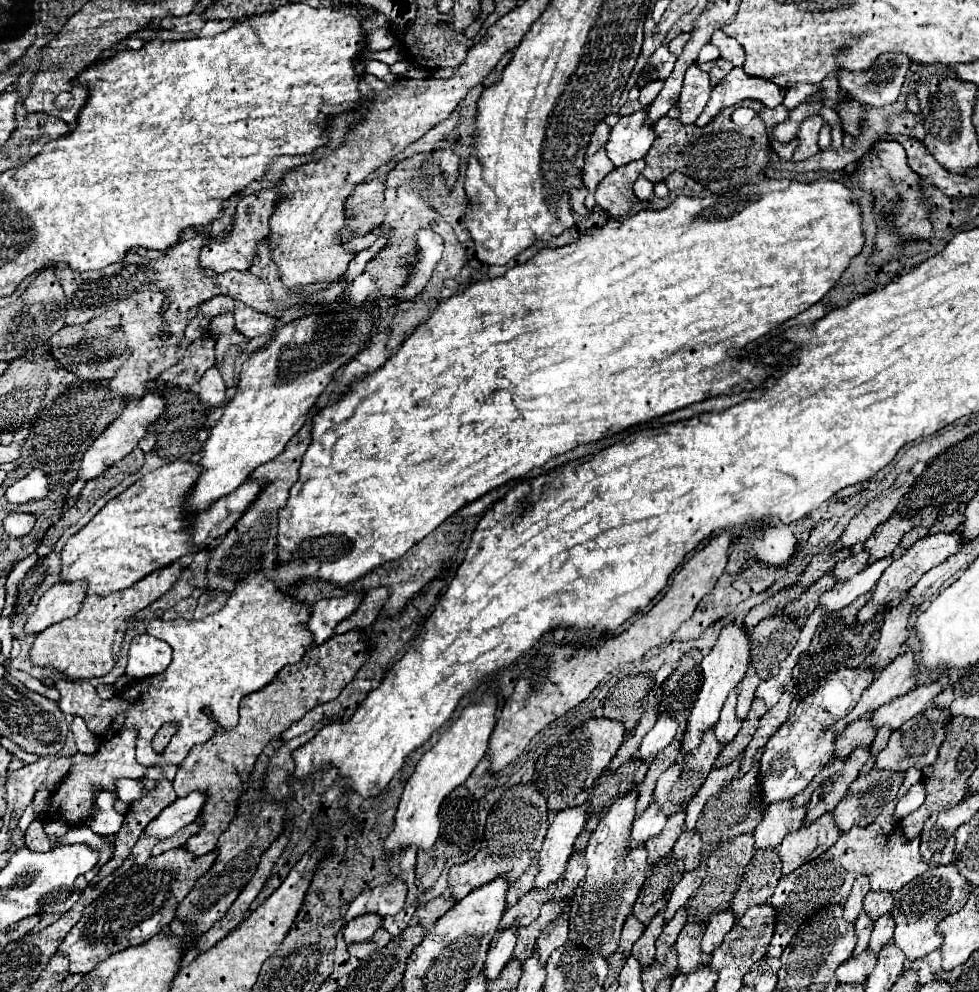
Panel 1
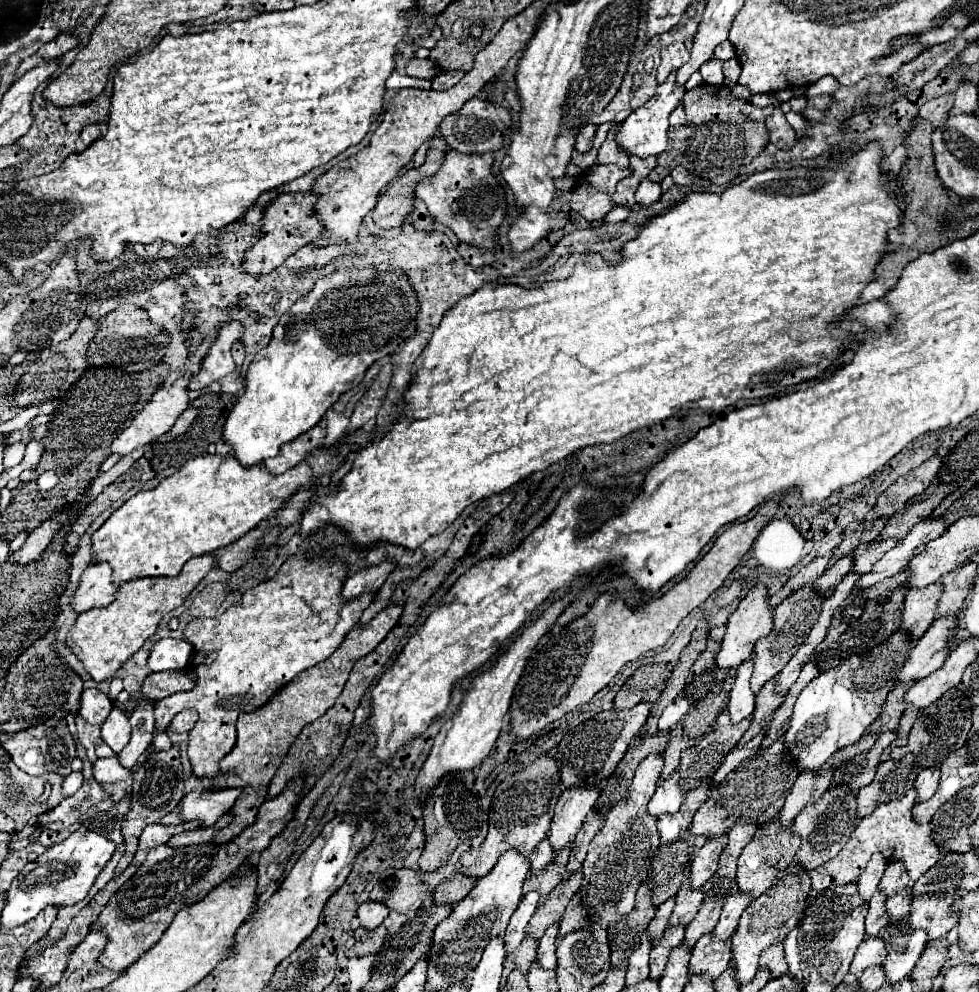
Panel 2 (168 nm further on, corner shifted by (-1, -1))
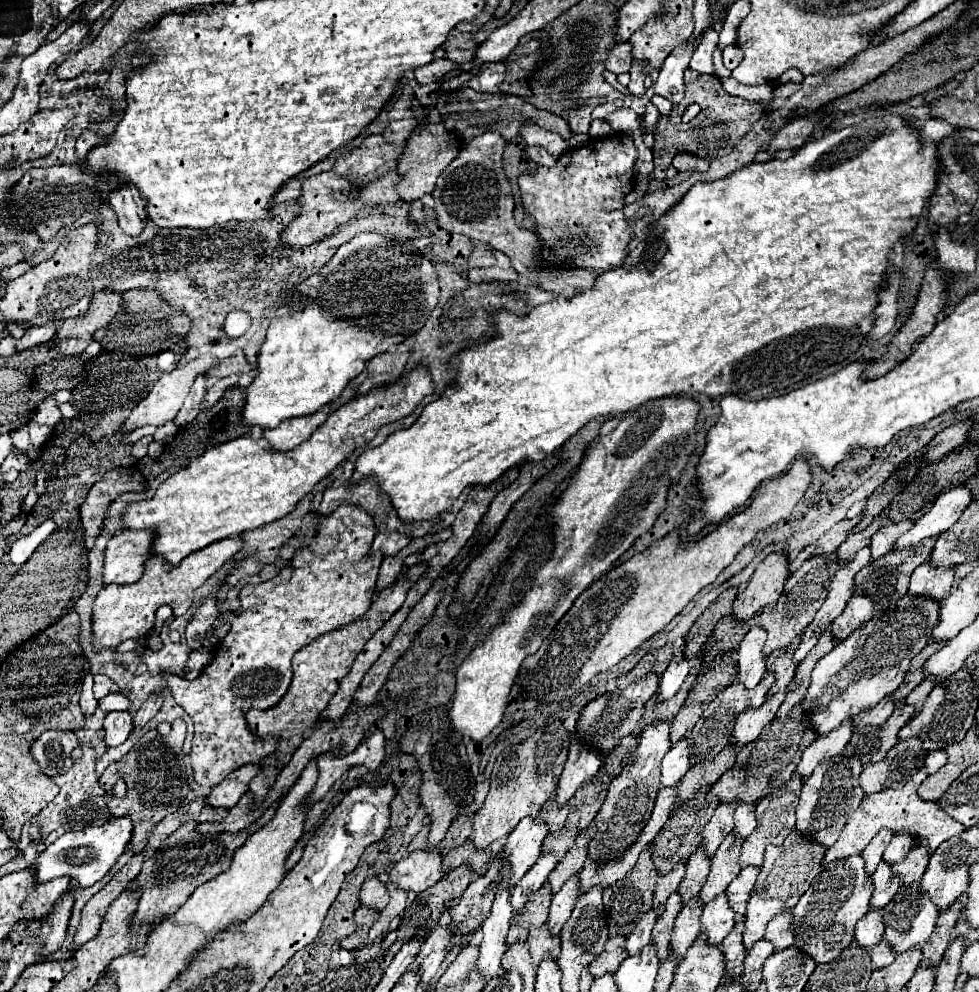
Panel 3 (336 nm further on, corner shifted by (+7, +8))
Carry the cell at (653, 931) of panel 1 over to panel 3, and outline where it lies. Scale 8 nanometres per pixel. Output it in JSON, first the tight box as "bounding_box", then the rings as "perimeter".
{"bounding_box":[654,864,684,912],"perimeter":[[[676,864],[666,876],[662,876],[656,884],[656,892],[654,892],[654,910],[660,912],[660,908],[666,904],[668,896],[672,892],[676,892],[680,880],[684,878],[684,864]]]}

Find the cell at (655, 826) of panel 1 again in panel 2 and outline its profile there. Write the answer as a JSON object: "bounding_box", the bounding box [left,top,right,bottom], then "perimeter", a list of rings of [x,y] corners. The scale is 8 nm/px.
{"bounding_box":[648,771,684,815],"perimeter":[[[674,771],[666,781],[662,779],[658,783],[658,789],[648,803],[650,815],[664,815],[664,813],[676,813],[680,805],[684,803],[684,791],[680,787],[680,775]]]}

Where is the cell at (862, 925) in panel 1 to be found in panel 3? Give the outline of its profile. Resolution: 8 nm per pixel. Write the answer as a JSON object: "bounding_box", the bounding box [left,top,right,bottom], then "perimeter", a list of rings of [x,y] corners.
{"bounding_box":[870,862,900,910],"perimeter":[[[886,862],[878,864],[876,872],[872,874],[872,884],[874,884],[874,894],[870,898],[870,910],[884,908],[900,888],[898,878],[892,874],[892,870],[890,870],[890,866],[886,866]]]}

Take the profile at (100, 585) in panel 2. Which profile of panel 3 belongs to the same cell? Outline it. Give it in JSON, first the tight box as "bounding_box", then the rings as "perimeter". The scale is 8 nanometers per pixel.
{"bounding_box":[104,532,150,584],"perimeter":[[[120,532],[108,540],[104,550],[104,584],[132,584],[142,576],[144,562],[150,556],[150,534],[146,532]]]}

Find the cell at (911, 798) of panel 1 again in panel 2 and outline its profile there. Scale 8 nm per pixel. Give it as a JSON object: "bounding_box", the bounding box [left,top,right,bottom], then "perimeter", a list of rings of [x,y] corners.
{"bounding_box":[916,767,940,801],"perimeter":[[[930,767],[930,769],[922,769],[918,779],[916,779],[916,791],[918,791],[918,801],[926,801],[936,793],[940,781],[940,769],[938,767]]]}

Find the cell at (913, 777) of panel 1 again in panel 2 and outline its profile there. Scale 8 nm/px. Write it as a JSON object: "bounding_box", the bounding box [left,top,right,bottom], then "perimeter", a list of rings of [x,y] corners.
{"bounding_box":[810,789,946,899],"perimeter":[[[910,789],[904,799],[896,799],[890,803],[882,803],[870,817],[864,817],[856,831],[850,835],[844,849],[830,859],[830,863],[824,863],[810,871],[812,877],[812,893],[810,899],[820,895],[830,885],[846,885],[852,881],[858,881],[860,873],[864,871],[866,863],[870,861],[872,853],[882,853],[888,861],[902,861],[908,869],[908,875],[912,881],[922,877],[930,867],[934,867],[946,853],[934,843],[932,839],[932,825],[930,823],[916,823],[912,817],[912,807],[916,803],[916,791]]]}

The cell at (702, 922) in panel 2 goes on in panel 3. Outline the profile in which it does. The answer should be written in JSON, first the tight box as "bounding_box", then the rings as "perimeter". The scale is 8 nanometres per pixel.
{"bounding_box":[698,834,744,904],"perimeter":[[[728,834],[724,838],[724,842],[718,846],[718,850],[712,858],[712,866],[710,866],[706,884],[702,886],[702,890],[698,894],[700,904],[708,904],[710,900],[714,900],[738,876],[738,872],[740,872],[738,856],[740,856],[742,842],[744,840],[740,840],[740,838],[738,838],[738,842],[734,842],[734,834]]]}

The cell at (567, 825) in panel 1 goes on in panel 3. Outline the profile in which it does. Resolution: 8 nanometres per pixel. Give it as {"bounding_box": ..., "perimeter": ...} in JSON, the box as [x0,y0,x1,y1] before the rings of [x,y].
{"bounding_box":[556,744,602,806],"perimeter":[[[570,744],[570,752],[568,752],[568,760],[564,764],[564,770],[560,774],[560,782],[558,782],[558,790],[556,790],[556,804],[564,806],[568,804],[576,790],[582,786],[582,782],[586,778],[592,778],[602,766],[602,758],[598,758],[598,754],[590,754],[590,750],[586,750],[586,746],[578,744]]]}

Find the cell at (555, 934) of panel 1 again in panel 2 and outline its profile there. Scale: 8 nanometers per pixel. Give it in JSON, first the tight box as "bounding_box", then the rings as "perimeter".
{"bounding_box":[558,895,592,939],"perimeter":[[[574,895],[564,911],[564,917],[562,917],[562,923],[560,923],[560,933],[558,933],[558,939],[562,939],[566,933],[570,931],[576,931],[580,927],[586,925],[586,919],[590,919],[592,913],[586,911],[586,907],[582,907],[582,895]]]}

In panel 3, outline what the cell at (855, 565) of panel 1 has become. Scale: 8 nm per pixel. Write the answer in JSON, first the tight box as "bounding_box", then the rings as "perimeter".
{"bounding_box":[870,520,910,562],"perimeter":[[[910,520],[906,522],[898,522],[898,524],[886,524],[882,530],[878,530],[872,538],[870,538],[870,552],[872,552],[872,562],[878,560],[880,556],[888,554],[892,548],[892,542],[896,542],[898,536],[902,536],[906,530],[910,530]]]}

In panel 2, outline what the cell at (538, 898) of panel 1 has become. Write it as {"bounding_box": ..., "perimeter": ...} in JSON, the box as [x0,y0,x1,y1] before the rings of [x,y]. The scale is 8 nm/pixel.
{"bounding_box":[524,845,572,903],"perimeter":[[[572,845],[558,851],[556,859],[552,859],[548,865],[546,865],[546,871],[542,875],[530,875],[524,883],[524,893],[536,889],[540,891],[540,903],[548,897],[550,889],[554,889],[560,881],[562,881],[562,871],[566,869],[566,861],[568,861],[568,853],[570,853]]]}

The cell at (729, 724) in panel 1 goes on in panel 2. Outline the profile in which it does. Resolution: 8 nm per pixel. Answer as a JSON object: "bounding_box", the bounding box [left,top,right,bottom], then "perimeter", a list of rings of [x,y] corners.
{"bounding_box":[728,659,756,723],"perimeter":[[[752,659],[742,663],[742,667],[738,667],[738,677],[734,681],[734,689],[730,693],[730,703],[728,703],[728,711],[730,711],[730,717],[734,723],[750,717],[754,711],[756,693],[750,689],[752,671],[754,671]]]}

